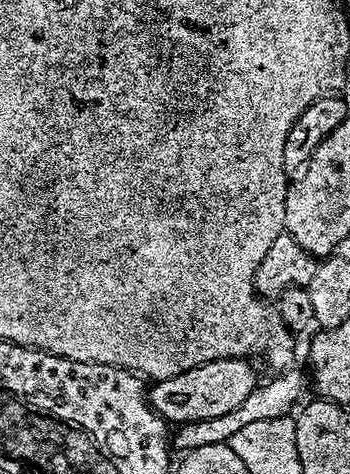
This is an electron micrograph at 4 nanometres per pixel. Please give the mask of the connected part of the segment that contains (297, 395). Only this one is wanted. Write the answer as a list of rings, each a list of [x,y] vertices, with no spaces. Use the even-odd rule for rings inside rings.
[[[298,366],[276,371],[272,376],[275,377],[264,384],[263,381],[256,383],[253,394],[249,394],[249,398],[245,398],[241,406],[229,410],[229,414],[221,414],[221,418],[205,418],[201,422],[178,425],[169,440],[172,449],[176,453],[186,454],[201,446],[227,444],[233,438],[233,434],[237,434],[237,430],[241,430],[242,427],[249,426],[249,422],[261,422],[264,418],[281,418],[288,415],[292,411],[290,408],[294,409],[304,399],[303,391],[309,388],[308,377],[307,380],[303,377],[303,372]]]

